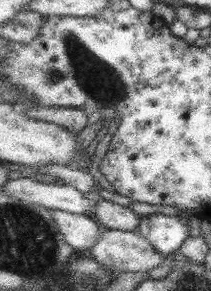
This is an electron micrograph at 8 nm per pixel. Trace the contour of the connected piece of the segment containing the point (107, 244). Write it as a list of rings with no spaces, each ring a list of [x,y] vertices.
[[[103,230],[88,254],[116,273],[149,272],[165,262],[166,255],[155,250],[147,237],[138,230]]]

